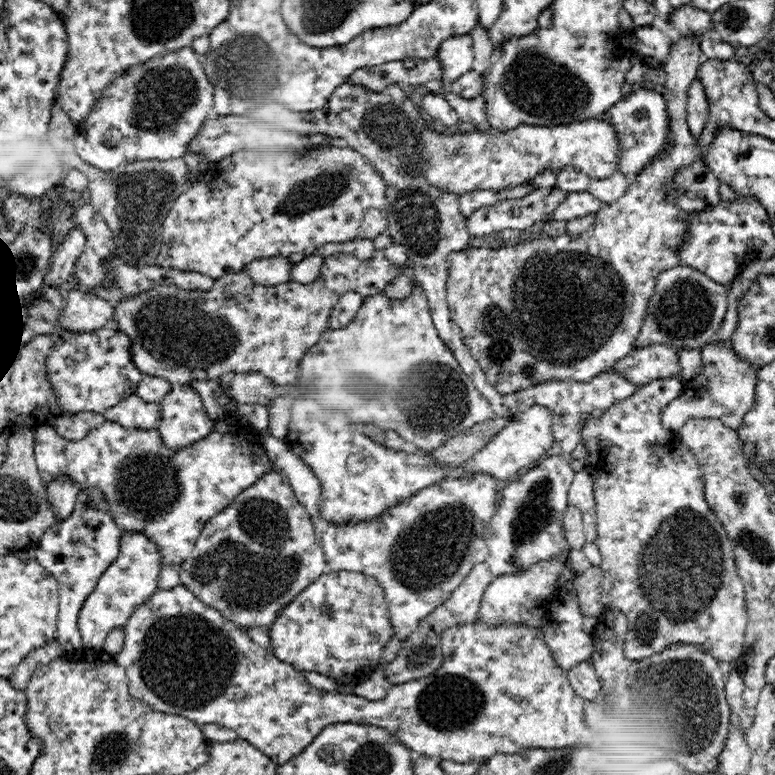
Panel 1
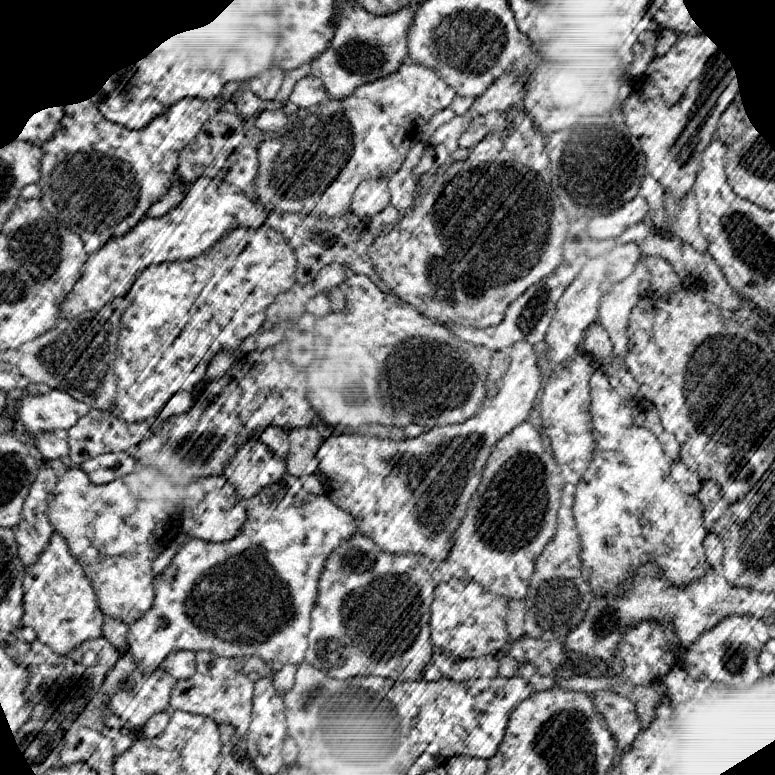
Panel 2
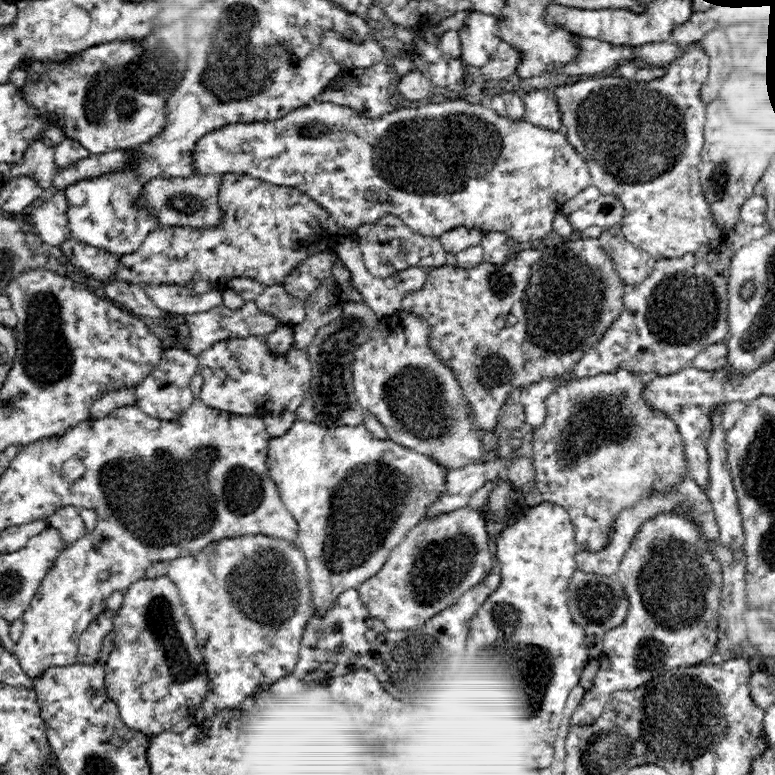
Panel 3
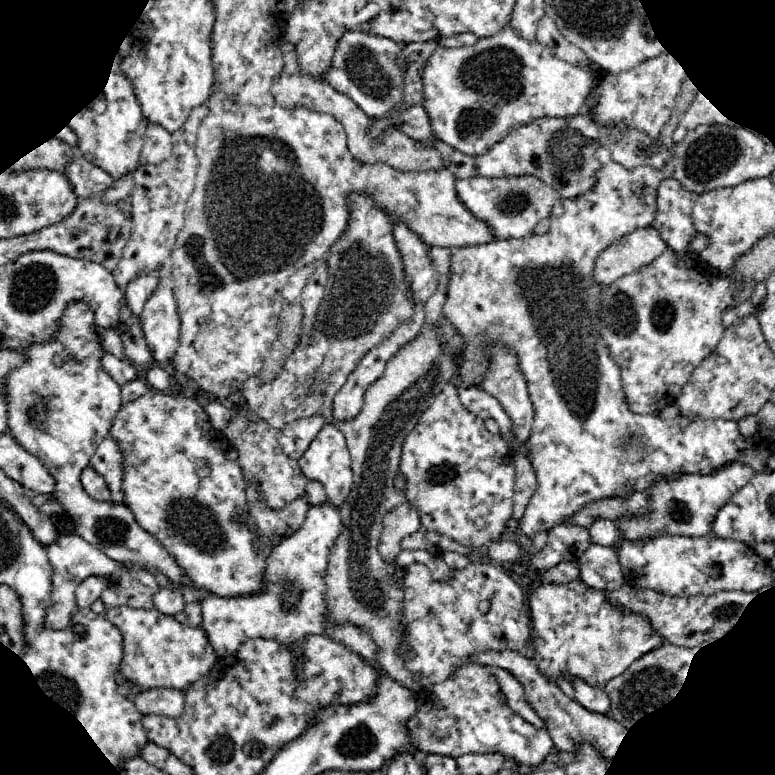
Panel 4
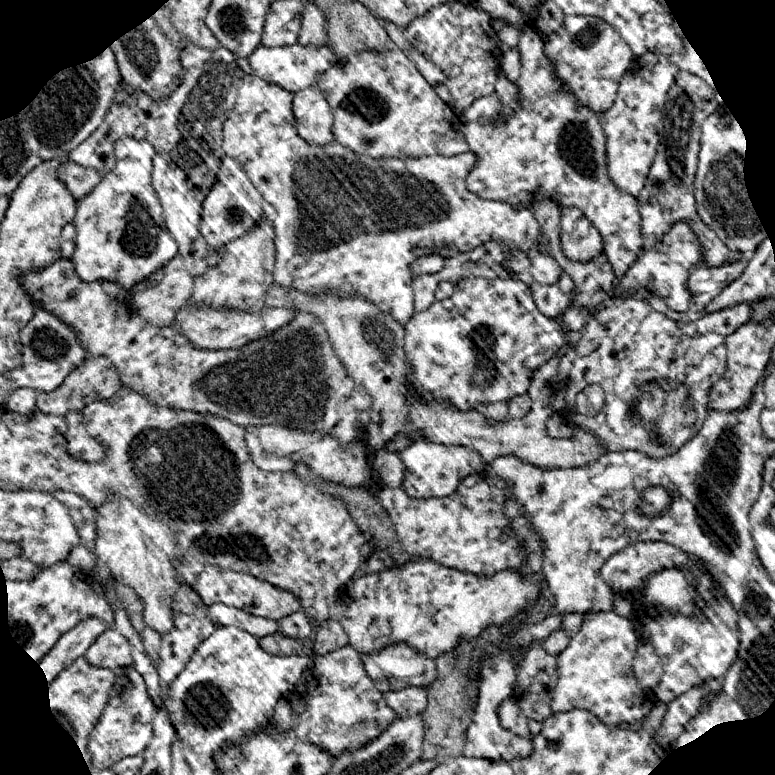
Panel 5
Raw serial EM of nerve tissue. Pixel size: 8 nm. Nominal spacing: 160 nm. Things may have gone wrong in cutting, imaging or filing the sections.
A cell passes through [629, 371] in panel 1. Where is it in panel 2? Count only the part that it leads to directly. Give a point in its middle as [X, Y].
[601, 228]

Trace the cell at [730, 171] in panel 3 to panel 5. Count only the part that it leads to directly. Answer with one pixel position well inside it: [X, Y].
[224, 696]

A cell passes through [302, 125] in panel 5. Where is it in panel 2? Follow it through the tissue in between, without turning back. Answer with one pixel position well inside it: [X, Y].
[408, 497]

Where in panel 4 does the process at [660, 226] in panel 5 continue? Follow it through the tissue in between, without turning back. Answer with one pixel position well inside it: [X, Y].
[689, 620]

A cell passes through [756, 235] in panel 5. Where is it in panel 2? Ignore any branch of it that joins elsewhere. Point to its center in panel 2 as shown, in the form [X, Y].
[60, 604]

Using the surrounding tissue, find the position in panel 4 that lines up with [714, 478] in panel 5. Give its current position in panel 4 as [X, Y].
[371, 725]

